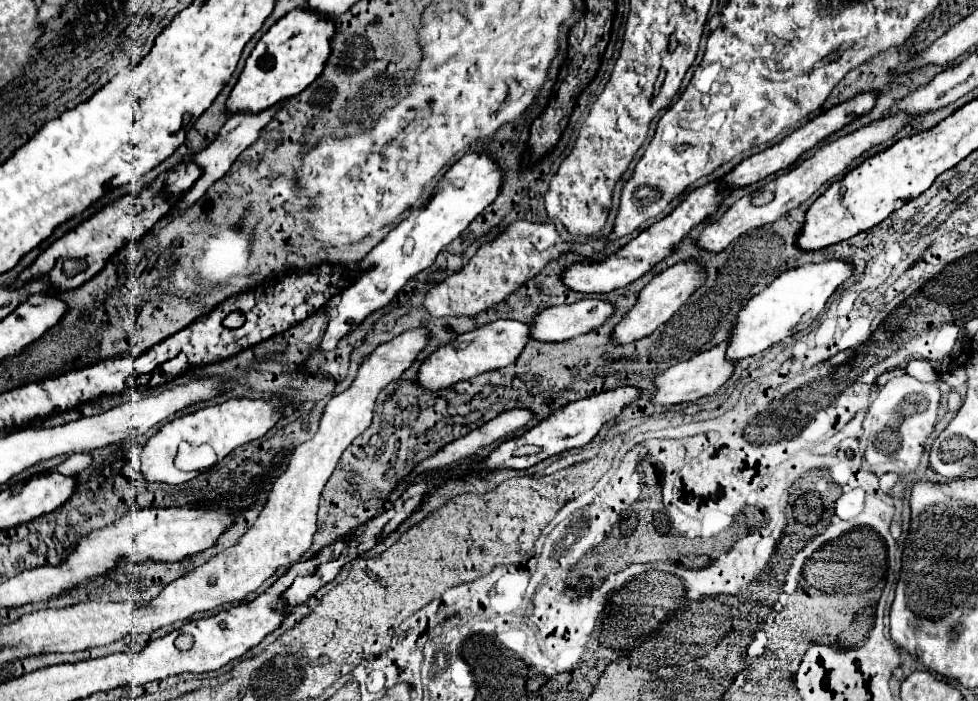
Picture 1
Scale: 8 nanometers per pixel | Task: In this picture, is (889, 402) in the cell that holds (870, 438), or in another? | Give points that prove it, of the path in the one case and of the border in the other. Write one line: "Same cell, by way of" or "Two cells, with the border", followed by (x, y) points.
Same cell, by way of (875, 427)

